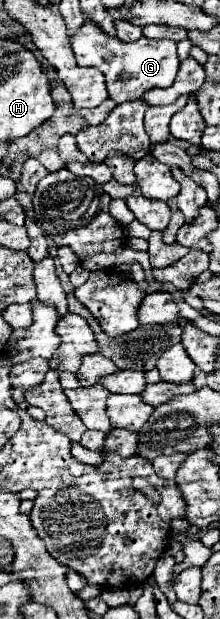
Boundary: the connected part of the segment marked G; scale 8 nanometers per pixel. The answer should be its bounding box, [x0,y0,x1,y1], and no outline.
[71,20,179,104]

